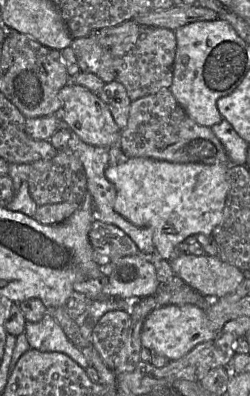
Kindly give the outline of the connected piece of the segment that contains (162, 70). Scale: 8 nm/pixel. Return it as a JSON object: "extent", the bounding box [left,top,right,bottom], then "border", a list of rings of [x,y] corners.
{"extent":[111,27,176,101],"border":[[[144,27],[136,35],[111,48],[116,70],[115,80],[125,87],[131,101],[171,87],[176,47],[175,31],[160,27]]]}

